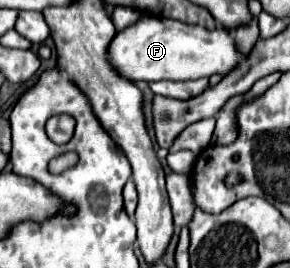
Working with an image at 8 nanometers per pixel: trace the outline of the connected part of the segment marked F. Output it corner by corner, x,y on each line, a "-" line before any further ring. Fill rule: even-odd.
139,18
135,24
119,30
109,44
107,56
113,68
131,82
195,80
213,74
225,76
235,68
237,62
243,62
247,58
235,50
233,34
221,26
209,32
201,26
165,18

